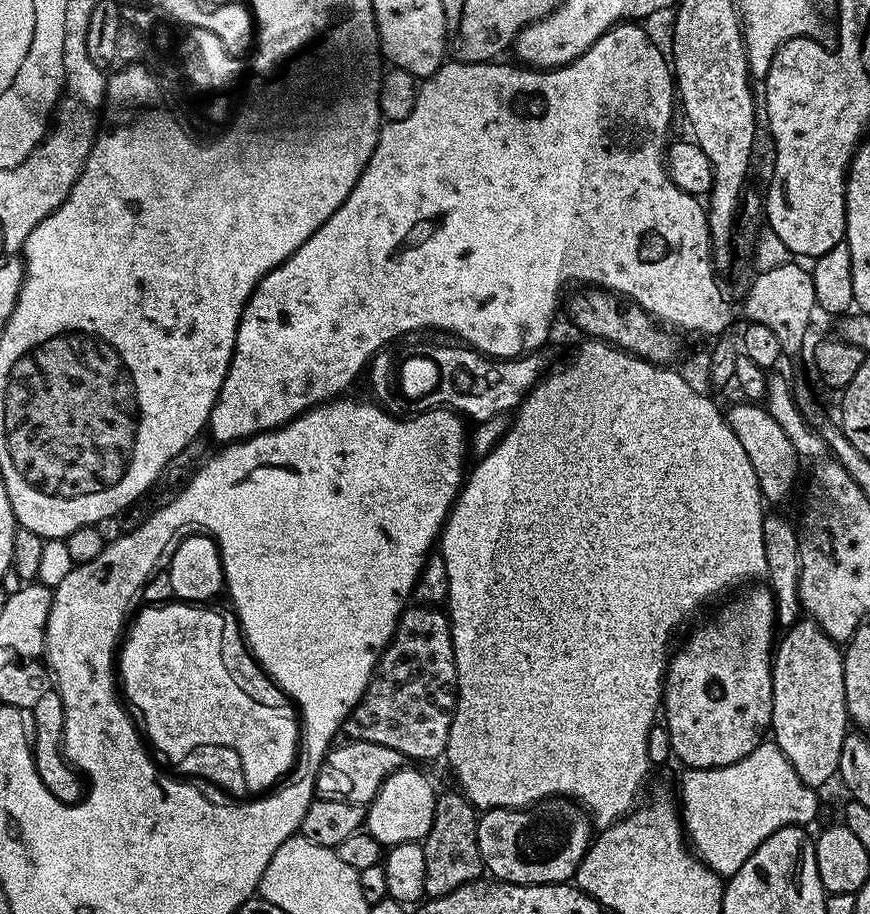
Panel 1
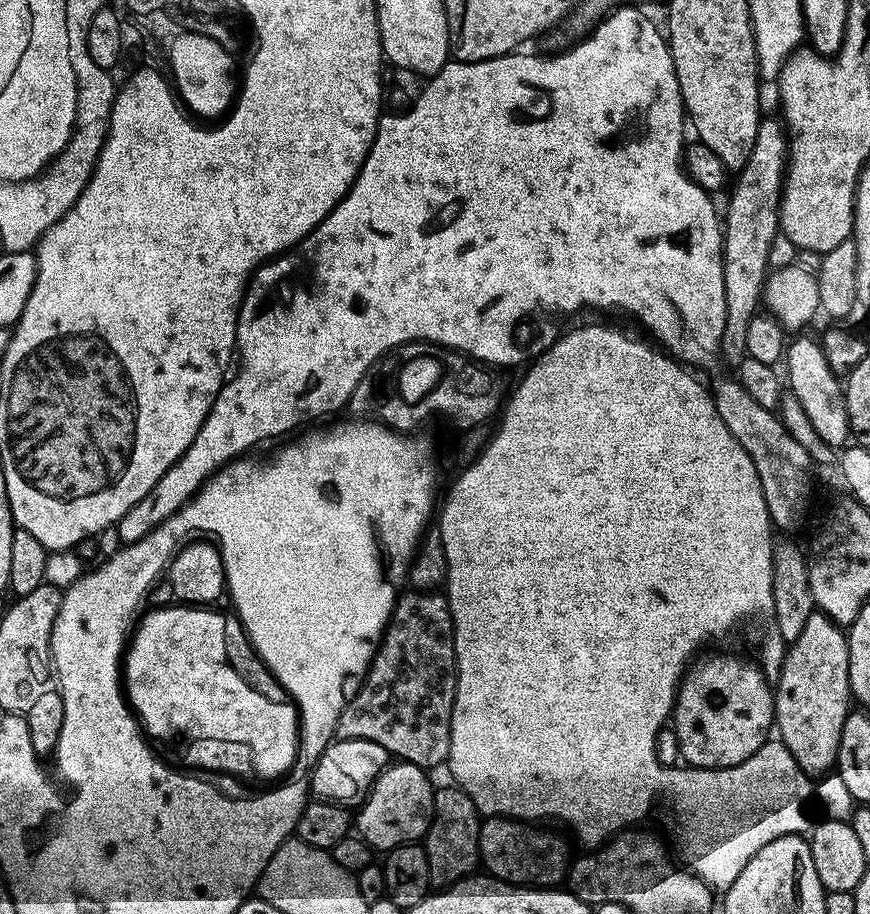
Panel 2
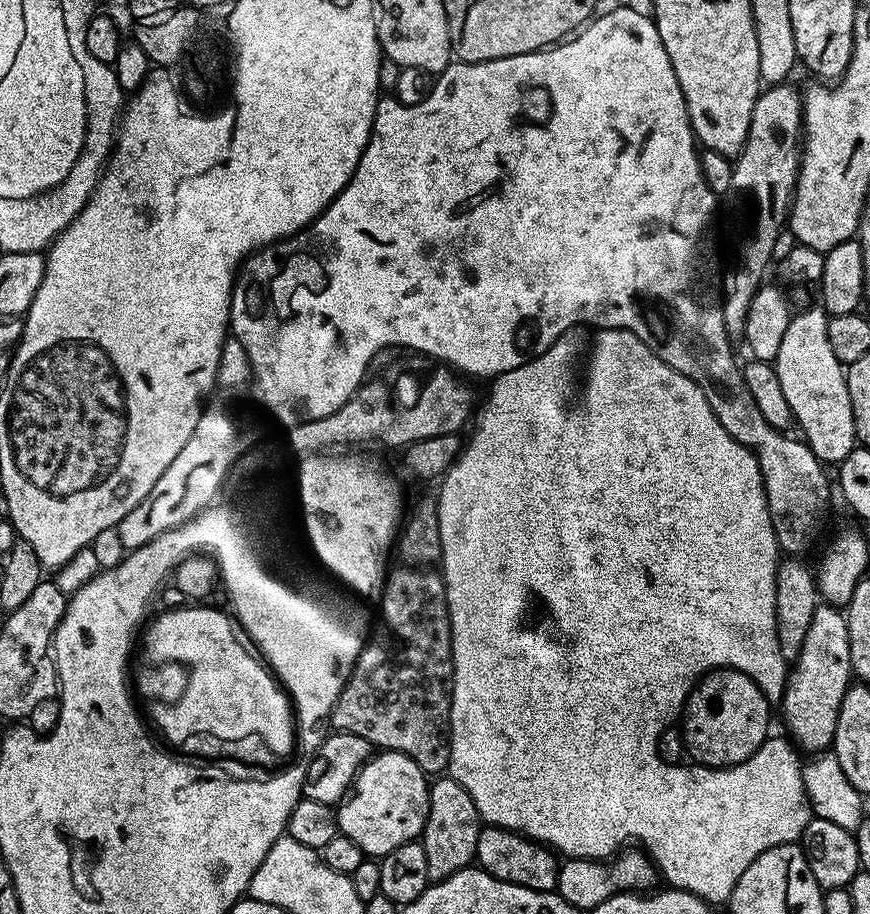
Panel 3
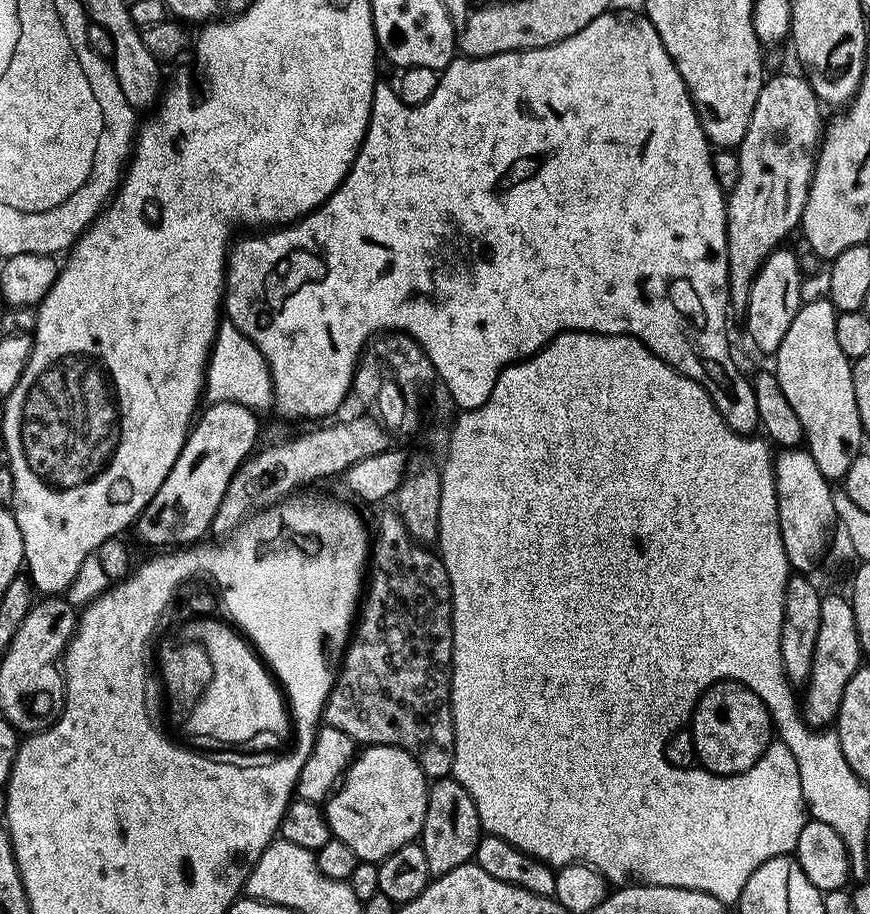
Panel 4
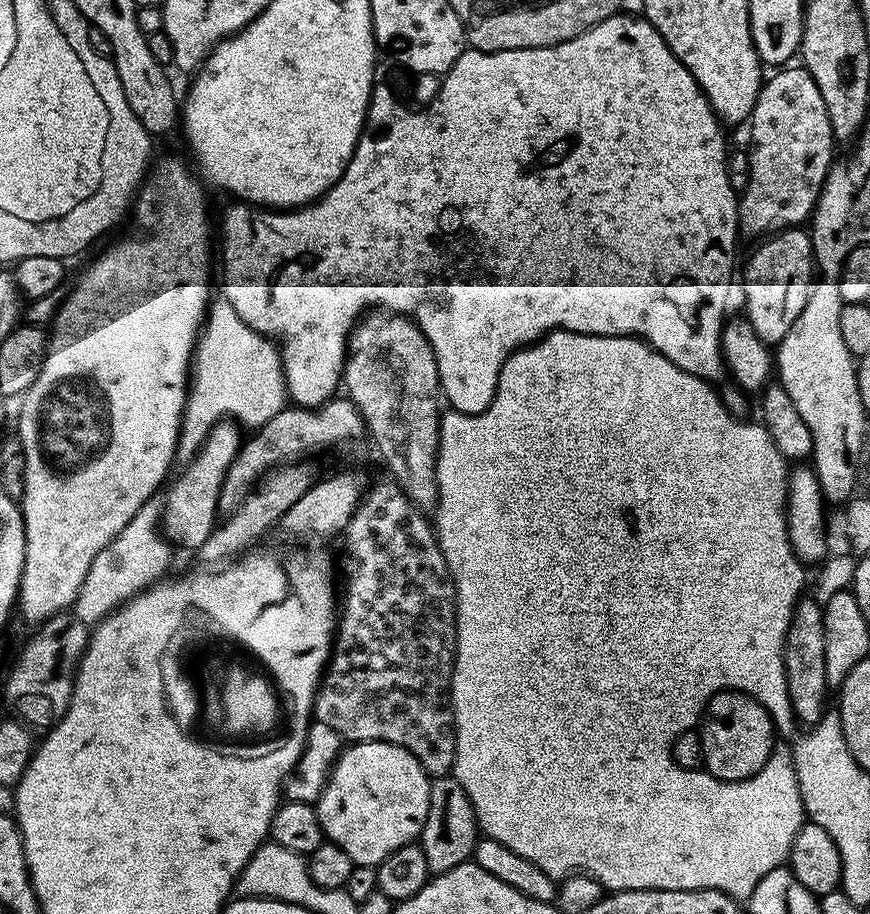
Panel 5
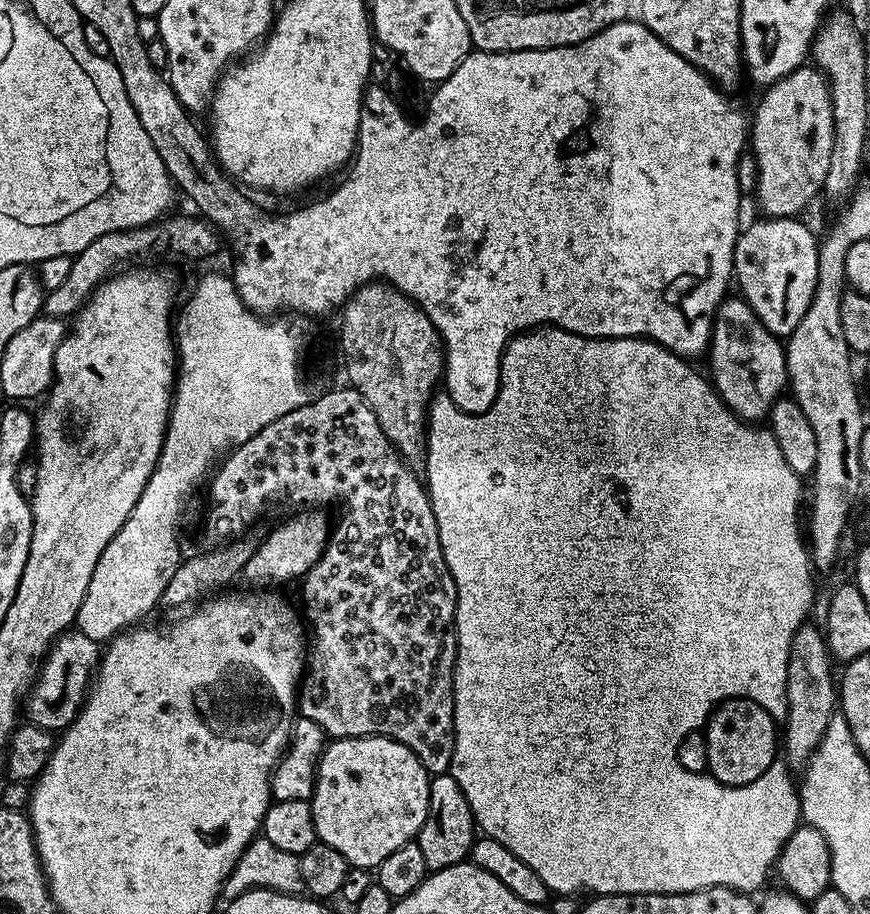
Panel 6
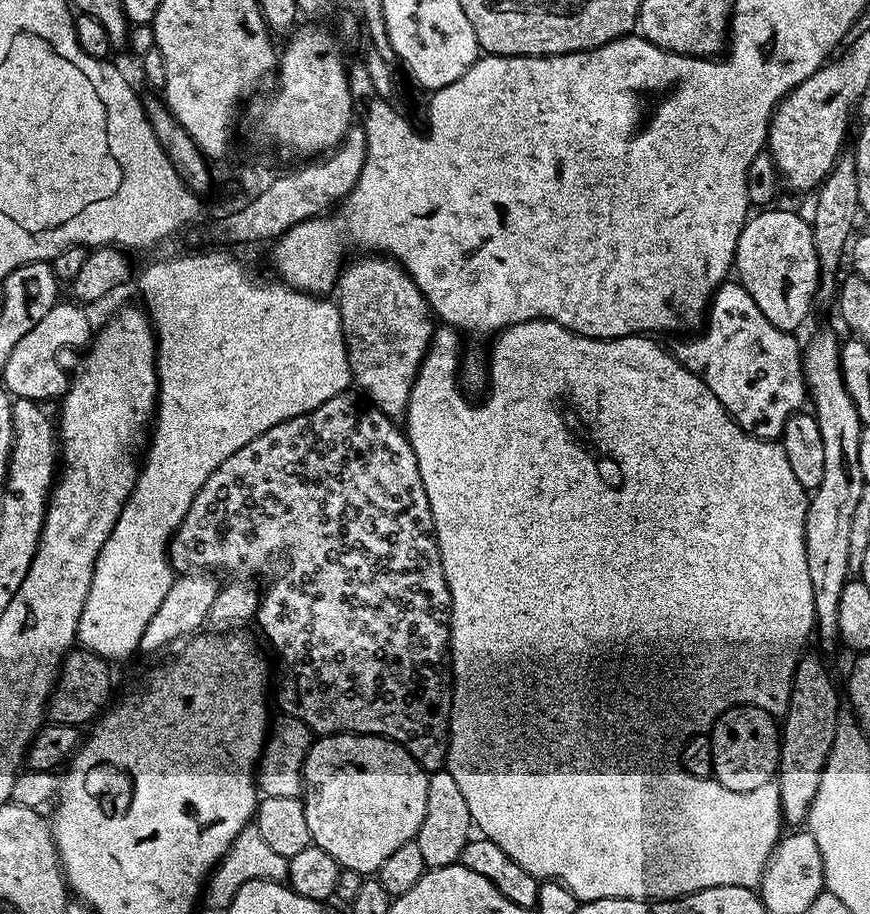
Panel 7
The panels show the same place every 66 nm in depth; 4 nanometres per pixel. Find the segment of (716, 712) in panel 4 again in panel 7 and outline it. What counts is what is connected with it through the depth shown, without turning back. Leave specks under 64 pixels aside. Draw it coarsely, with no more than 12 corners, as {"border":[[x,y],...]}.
{"border":[[749,704],[710,729],[712,776],[726,790],[769,783],[777,717]]}

